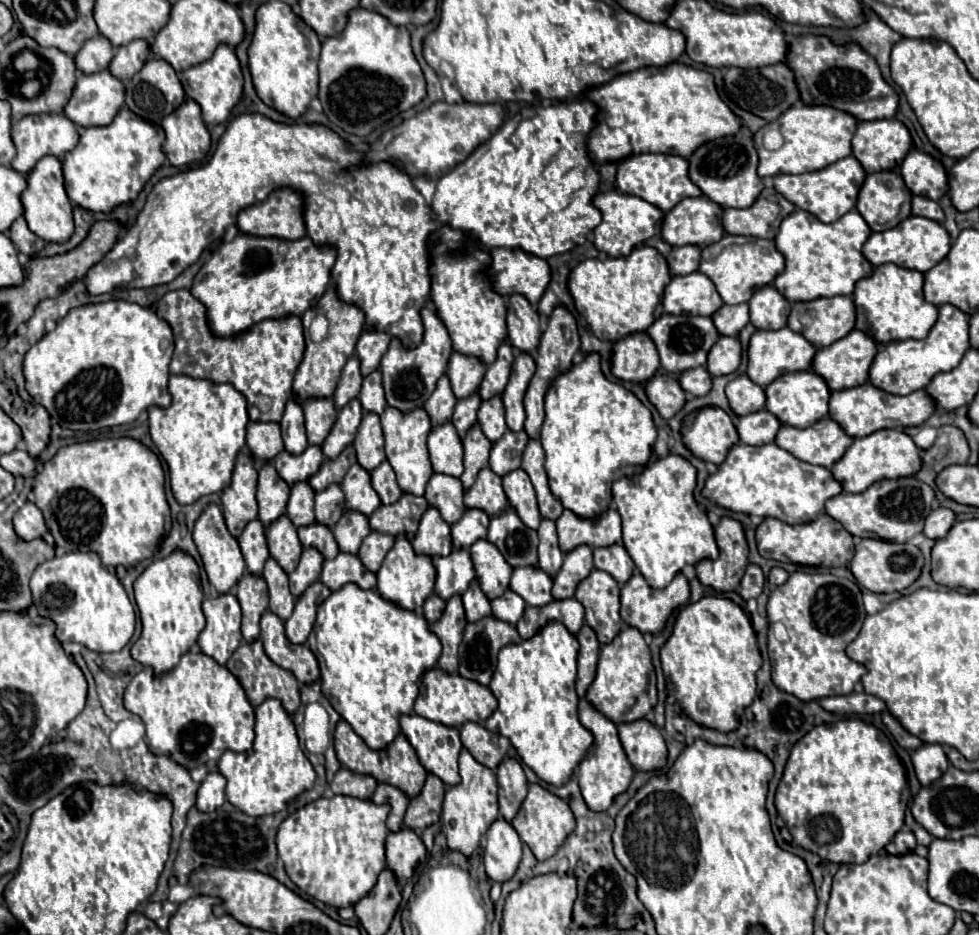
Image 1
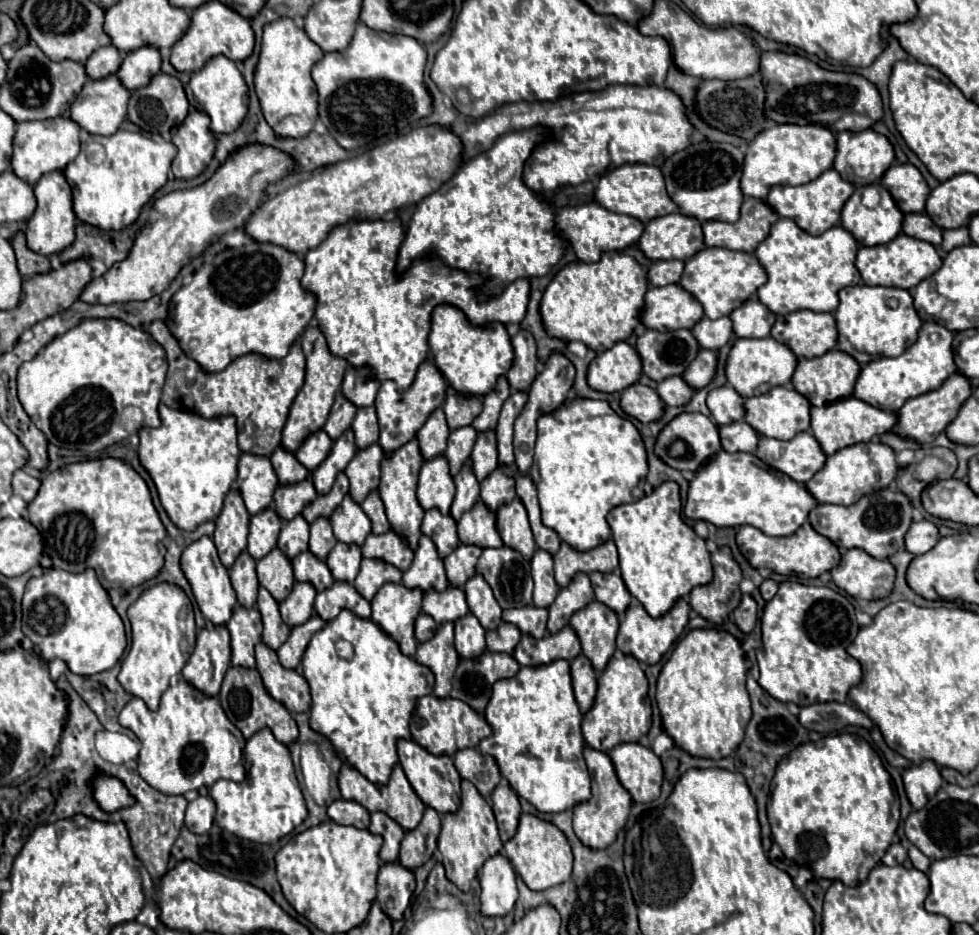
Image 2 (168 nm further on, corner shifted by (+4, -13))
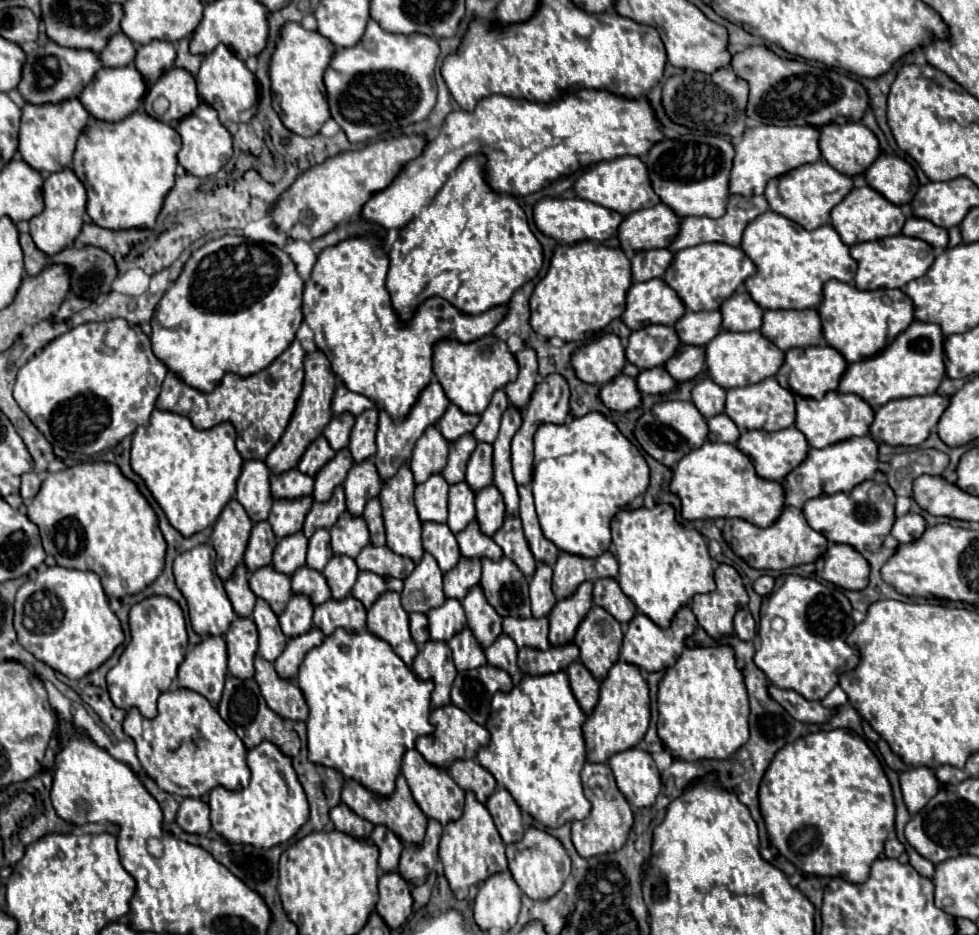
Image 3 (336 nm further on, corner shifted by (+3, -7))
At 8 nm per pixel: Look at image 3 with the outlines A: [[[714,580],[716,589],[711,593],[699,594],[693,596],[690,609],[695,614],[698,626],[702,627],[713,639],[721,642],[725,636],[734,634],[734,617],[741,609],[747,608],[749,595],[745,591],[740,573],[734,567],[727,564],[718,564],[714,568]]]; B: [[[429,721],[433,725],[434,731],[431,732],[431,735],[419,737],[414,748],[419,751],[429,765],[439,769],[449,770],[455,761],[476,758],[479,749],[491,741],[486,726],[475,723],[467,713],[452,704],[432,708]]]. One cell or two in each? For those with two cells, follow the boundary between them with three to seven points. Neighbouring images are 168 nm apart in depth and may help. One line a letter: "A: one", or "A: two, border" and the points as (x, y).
A: one
B: one

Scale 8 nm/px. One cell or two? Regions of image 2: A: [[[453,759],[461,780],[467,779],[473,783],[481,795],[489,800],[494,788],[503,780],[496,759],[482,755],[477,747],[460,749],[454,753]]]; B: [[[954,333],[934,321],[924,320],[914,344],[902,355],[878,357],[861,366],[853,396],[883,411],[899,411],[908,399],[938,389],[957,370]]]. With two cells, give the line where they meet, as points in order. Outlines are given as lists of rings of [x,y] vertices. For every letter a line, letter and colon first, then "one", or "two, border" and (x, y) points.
A: one
B: one

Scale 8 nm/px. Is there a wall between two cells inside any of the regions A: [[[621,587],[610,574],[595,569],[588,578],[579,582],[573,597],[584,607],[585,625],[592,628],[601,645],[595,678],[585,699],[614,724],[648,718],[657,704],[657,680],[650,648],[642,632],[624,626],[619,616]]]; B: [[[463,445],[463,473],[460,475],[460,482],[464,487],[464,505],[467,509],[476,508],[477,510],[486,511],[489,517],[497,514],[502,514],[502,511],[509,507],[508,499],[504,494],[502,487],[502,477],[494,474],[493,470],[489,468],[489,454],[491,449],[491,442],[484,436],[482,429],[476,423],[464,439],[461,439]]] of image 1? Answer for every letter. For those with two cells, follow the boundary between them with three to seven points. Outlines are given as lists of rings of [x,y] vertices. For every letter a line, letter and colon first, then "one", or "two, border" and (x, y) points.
A: two, border (624, 626), (609, 642), (601, 645)
B: two, border (488, 467), (484, 467), (477, 474), (473, 484), (465, 493)

